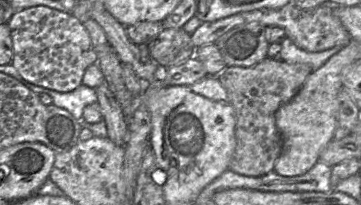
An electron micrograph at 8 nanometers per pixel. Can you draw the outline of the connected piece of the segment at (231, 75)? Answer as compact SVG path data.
M267 57L252 67L226 67L218 75L236 114L236 148L228 170L254 177L274 170L283 147L282 136L276 126L276 112L295 97L312 72L307 64L290 64Z

